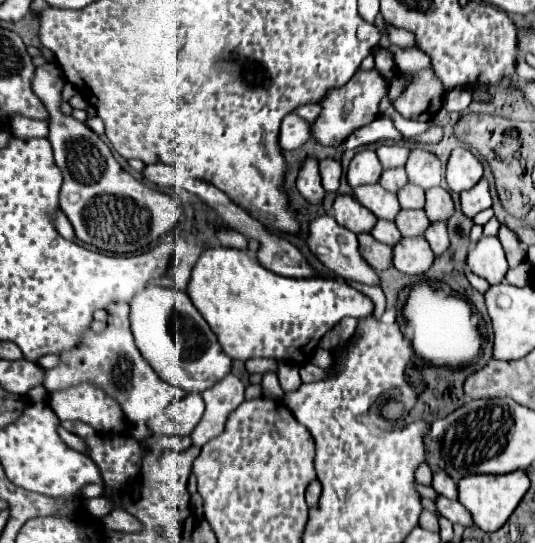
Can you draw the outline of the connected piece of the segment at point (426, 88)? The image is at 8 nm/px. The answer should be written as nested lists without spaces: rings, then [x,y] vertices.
[[[420,70],[416,72],[416,84],[412,84],[412,88],[408,88],[408,92],[396,100],[394,108],[408,120],[426,122],[442,108],[442,96],[444,88],[438,76],[434,76],[434,70]]]

